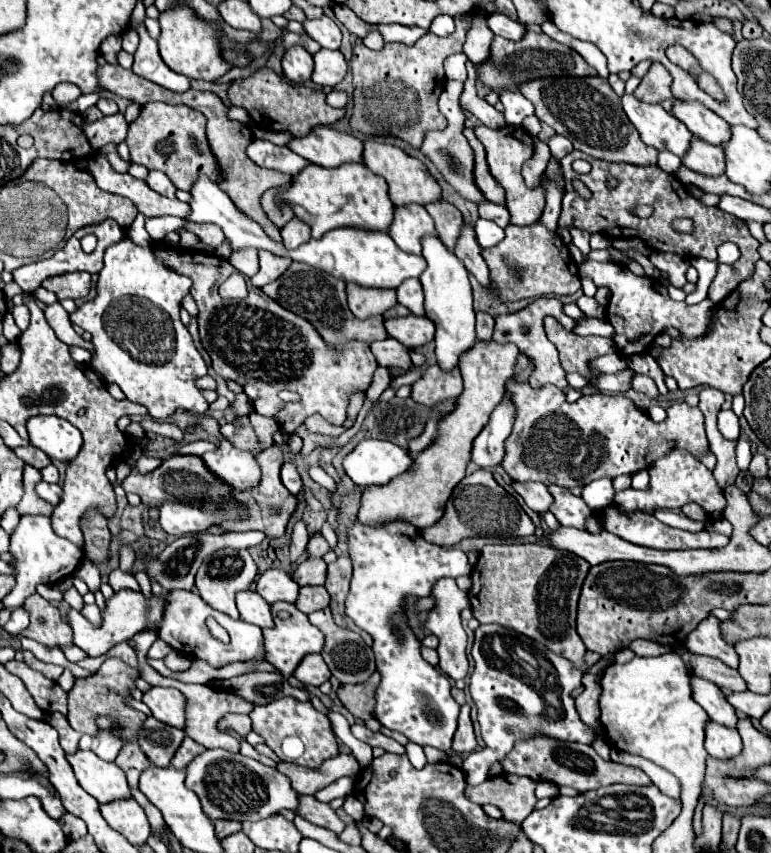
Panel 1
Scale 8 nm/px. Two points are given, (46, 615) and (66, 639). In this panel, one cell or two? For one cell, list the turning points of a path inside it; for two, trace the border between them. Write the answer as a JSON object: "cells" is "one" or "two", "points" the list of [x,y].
{"cells":"one","points":[[51,629]]}

